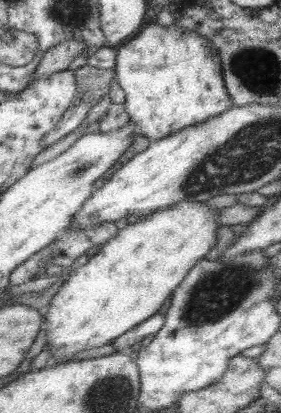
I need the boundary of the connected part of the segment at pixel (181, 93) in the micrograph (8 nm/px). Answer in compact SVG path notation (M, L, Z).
M157 23L147 24L135 38L119 47L114 60L114 81L125 93L125 101L122 103L125 113L135 123L135 132L150 141L161 139L183 127L197 125L213 115L227 111L233 105L224 86L220 57L213 43L201 35L188 34L175 23L169 27L161 27Z

